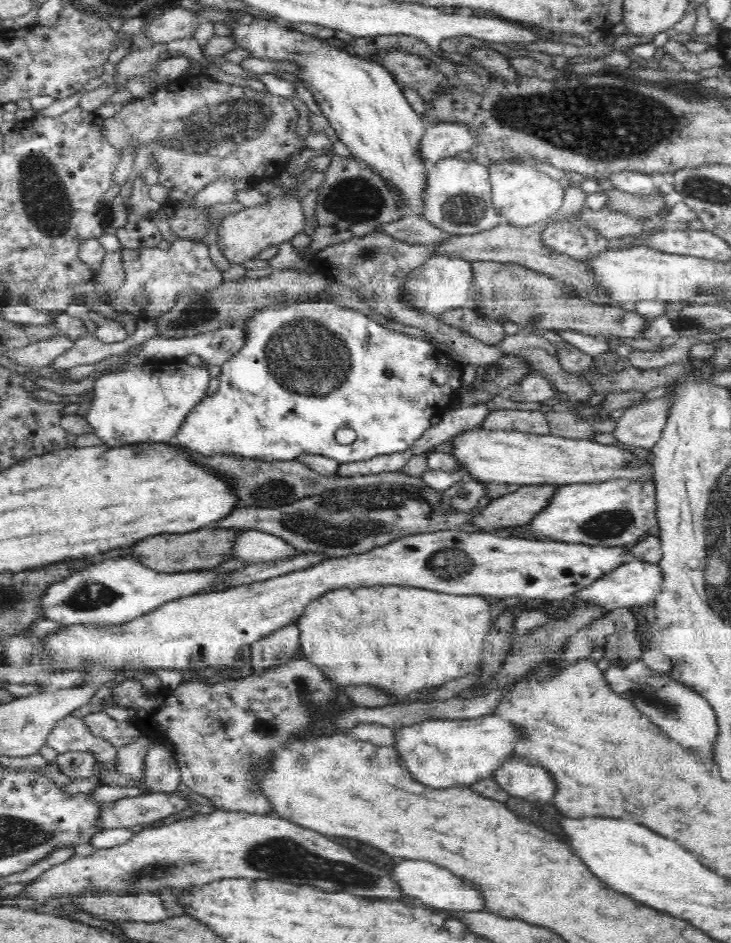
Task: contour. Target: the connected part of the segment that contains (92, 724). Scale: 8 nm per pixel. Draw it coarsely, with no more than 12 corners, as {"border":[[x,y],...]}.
{"border":[[104,710],[83,721],[92,734],[117,749],[142,736],[132,722],[114,720]]}

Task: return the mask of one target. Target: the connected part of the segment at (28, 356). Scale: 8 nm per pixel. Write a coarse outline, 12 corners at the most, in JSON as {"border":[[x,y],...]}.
{"border":[[57,335],[8,350],[12,362],[37,369],[49,366],[74,343]]}

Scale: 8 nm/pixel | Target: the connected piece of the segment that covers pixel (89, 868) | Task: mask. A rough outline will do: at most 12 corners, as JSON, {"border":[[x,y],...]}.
{"border":[[217,809],[73,854],[20,898],[226,878],[413,903],[388,868],[268,815]]}

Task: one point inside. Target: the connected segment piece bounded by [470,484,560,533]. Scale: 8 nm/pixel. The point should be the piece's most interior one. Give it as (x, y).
(515, 509)

